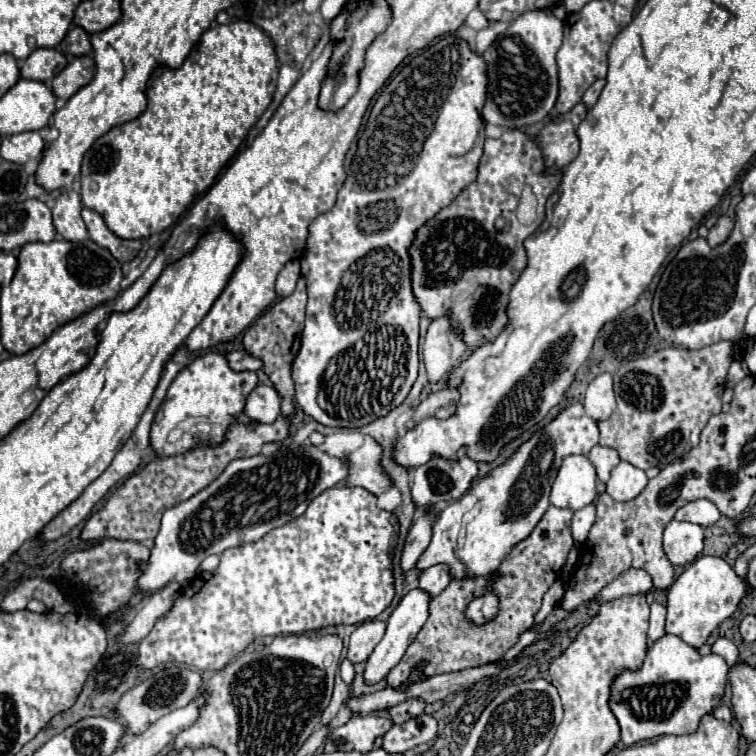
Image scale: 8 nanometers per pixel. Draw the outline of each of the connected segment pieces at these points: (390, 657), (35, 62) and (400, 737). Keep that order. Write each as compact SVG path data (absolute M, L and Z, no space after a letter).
M414 588L410 592L406 592L406 596L400 600L400 604L394 608L392 616L388 618L388 628L384 638L378 642L378 646L374 648L374 652L370 654L370 658L366 660L366 670L364 670L364 678L368 684L378 684L396 664L398 660L404 656L408 644L414 640L414 636L420 632L420 628L424 626L424 622L428 620L428 604L430 604L430 594L422 588Z
M36 48L22 64L20 64L20 74L26 80L40 80L40 82L50 82L62 68L66 66L66 58L62 52L54 48Z
M422 714L414 720L408 720L404 724L392 726L384 734L382 748L386 752L406 752L418 744L430 742L438 732L438 722L430 714Z

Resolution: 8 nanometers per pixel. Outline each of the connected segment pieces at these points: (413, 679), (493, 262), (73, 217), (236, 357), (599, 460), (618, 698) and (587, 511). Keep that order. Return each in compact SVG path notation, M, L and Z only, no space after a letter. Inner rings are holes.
M420 662L414 670L412 670L412 674L410 674L410 678L402 684L402 686L398 686L398 690L404 690L404 688L408 688L410 684L416 684L416 682L424 682L428 676L424 676L424 666L426 666L426 662Z
M504 130L502 136L496 138L496 140L486 138L486 142L484 142L484 154L482 154L480 164L478 164L478 178L476 178L470 186L466 186L466 188L464 188L464 190L452 200L450 206L442 208L434 218L430 218L424 226L420 226L420 228L416 230L416 236L414 236L414 240L412 240L410 248L408 248L410 264L412 264L412 272L410 272L410 278L412 278L412 294L414 294L416 302L420 304L422 312L424 312L430 320L440 318L440 316L448 316L448 318L450 318L452 330L454 330L454 332L460 332L460 336L462 336L462 340L464 340L468 352L474 352L478 346L482 346L482 344L486 344L486 342L494 342L496 336L502 334L504 328L508 326L508 302L510 302L510 290L512 290L514 282L518 280L518 276L522 274L522 270L524 270L526 264L528 264L526 250L524 250L524 240L526 240L526 238L528 238L528 236L530 236L530 234L542 224L542 220L544 220L544 204L546 204L546 200L550 198L550 194L560 186L560 180L562 180L562 170L556 170L554 174L546 172L546 162L544 162L544 156L542 156L540 146L538 146L538 142L536 142L536 136L530 136L530 134L522 132L522 130ZM526 186L530 186L532 194L534 194L536 200L538 200L538 208L536 208L536 210L538 210L538 218L536 218L530 226L520 224L518 218L516 218L516 208L518 208L518 204L520 204L520 198L522 198L522 192L524 192Z
M64 190L56 206L52 208L56 232L64 240L84 240L88 236L88 230L80 212L82 212L80 194L76 190Z
M238 350L238 352L230 352L228 354L228 362L230 362L230 368L232 370L260 370L262 368L262 360L248 354L246 350Z
M594 446L588 454L588 460L594 464L600 482L608 482L614 466L620 464L618 452L614 448L606 448L606 446Z
M662 636L648 648L646 660L638 672L622 672L614 680L610 694L610 708L622 728L622 742L632 746L636 742L660 734L690 734L698 728L704 714L710 714L726 690L728 664L722 656L700 656L678 636Z
M594 502L588 504L588 506L584 506L582 510L574 512L574 518L572 518L572 536L574 536L576 546L580 546L588 538L588 532L592 528L594 520L596 520L596 506L594 506Z

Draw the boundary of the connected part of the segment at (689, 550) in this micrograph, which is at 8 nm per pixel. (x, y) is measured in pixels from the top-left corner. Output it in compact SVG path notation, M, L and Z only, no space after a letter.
M672 520L664 530L664 552L674 566L692 562L702 552L704 528L690 522Z

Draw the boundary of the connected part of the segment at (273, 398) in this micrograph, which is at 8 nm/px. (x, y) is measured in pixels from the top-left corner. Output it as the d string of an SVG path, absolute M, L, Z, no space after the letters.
M260 384L260 386L248 396L244 414L250 416L250 418L256 420L256 422L264 422L264 424L276 422L276 418L282 414L278 392L276 392L274 388L270 388L270 386Z

